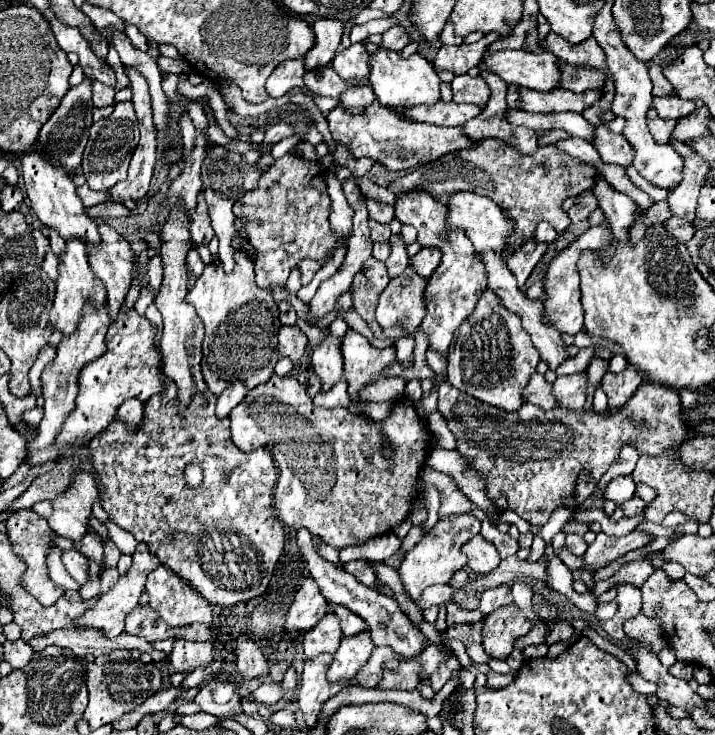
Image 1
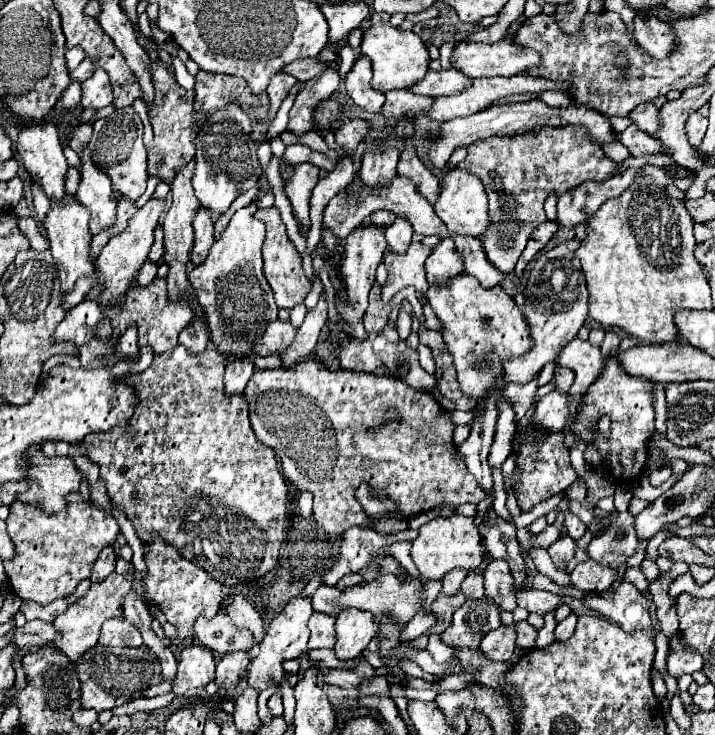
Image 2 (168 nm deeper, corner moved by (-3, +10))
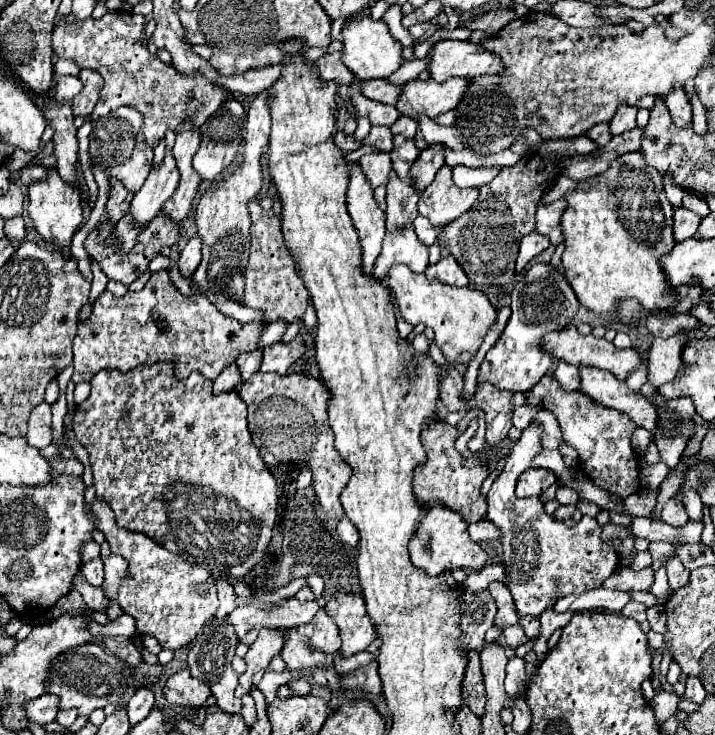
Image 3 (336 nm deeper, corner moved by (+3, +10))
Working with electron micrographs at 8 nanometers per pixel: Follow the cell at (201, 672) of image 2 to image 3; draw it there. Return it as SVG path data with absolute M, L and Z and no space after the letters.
M181 670L167 678L163 694L169 704L183 706L183 708L197 712L197 710L205 708L205 702L211 696L211 690L207 684L193 678L189 674L189 670Z

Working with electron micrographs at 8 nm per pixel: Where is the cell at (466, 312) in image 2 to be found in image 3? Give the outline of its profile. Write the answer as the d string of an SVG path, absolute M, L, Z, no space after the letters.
M393 266L393 270L389 270L387 274L387 280L389 290L399 304L401 318L413 326L423 322L435 332L435 344L441 348L443 356L449 362L461 362L467 366L477 354L483 338L487 336L489 326L497 318L497 310L491 306L487 296L469 286L455 288L441 282L433 282L425 274L411 272L407 266Z

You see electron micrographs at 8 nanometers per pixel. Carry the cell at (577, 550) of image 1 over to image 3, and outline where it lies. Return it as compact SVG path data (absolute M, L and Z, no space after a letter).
M559 506L555 510L555 518L565 522L567 526L575 526L581 520L581 512L575 506Z

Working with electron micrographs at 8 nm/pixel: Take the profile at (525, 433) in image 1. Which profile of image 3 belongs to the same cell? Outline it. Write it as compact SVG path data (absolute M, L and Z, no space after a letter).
M525 470L519 480L517 480L517 496L525 498L525 496L541 496L541 492L545 492L551 484L555 484L555 474L551 470Z

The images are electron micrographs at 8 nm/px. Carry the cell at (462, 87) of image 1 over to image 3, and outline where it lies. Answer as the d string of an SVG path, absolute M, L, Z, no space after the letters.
M373 80L373 82L353 82L353 86L357 90L361 90L363 96L375 100L375 102L383 102L383 104L395 104L399 94L401 94L401 86L393 86L389 84L389 80Z

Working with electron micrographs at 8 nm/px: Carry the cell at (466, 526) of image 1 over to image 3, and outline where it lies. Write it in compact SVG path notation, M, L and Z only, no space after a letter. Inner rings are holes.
M429 508L425 518L419 524L417 534L413 536L413 542L409 542L409 554L411 554L411 562L425 570L429 576L437 576L445 570L455 570L455 568L463 568L463 570L481 570L487 554L485 550L481 550L481 546L477 542L473 542L469 538L467 532L467 522L461 518L461 514L447 510L447 508ZM429 542L429 552L425 550L425 544Z

